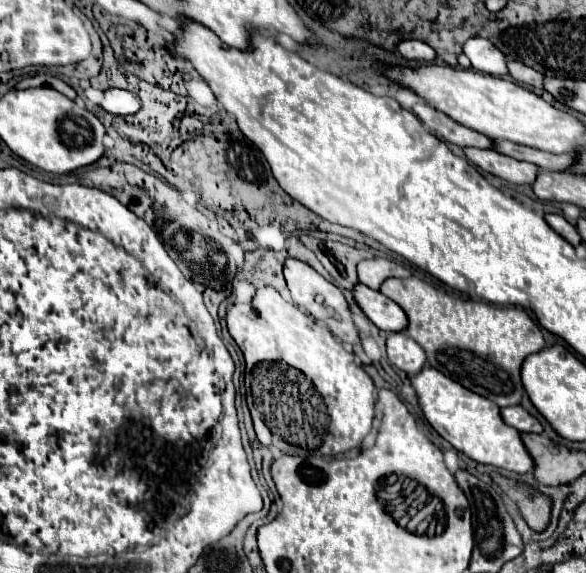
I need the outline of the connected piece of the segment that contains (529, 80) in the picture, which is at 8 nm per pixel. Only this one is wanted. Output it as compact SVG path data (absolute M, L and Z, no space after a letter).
M508 61L508 73L514 77L514 81L532 85L532 87L542 87L544 85L544 75L534 71L532 67L526 67L520 61Z

